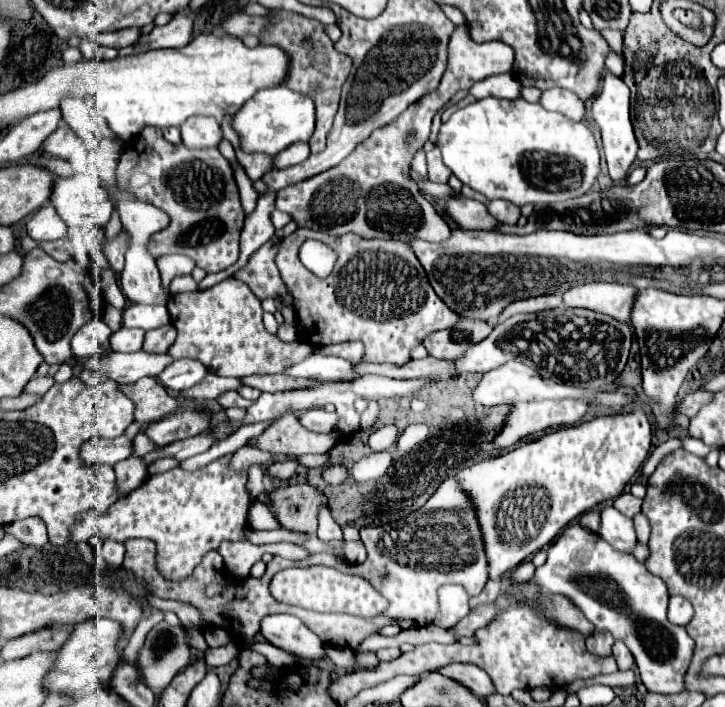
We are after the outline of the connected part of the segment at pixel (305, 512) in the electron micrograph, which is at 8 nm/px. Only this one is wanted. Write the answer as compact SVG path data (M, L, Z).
M308 482L274 488L266 494L270 510L278 518L280 526L298 532L314 534L318 528L318 504L326 504L324 494Z

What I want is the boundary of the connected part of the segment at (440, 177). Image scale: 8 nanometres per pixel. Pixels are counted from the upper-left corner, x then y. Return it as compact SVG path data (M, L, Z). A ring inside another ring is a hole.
M434 146L434 150L430 150L426 156L428 156L428 178L432 182L448 182L448 178L450 178L452 172L442 162L440 150Z

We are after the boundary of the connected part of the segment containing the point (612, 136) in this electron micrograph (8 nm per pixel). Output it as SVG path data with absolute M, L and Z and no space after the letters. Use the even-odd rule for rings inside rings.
M610 72L604 74L602 90L592 104L592 116L594 116L594 120L596 120L596 124L600 126L600 132L602 132L602 144L604 144L604 154L606 154L610 178L614 182L626 180L628 178L628 168L636 160L638 142L636 142L632 122L630 122L630 90L620 78L616 78Z

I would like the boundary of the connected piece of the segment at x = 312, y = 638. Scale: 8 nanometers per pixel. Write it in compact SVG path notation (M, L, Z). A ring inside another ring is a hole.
M290 614L266 616L260 622L260 626L270 620L282 620L282 638L266 638L270 644L302 660L322 660L326 656L326 646L322 644L322 640L310 628L306 628L296 616Z

